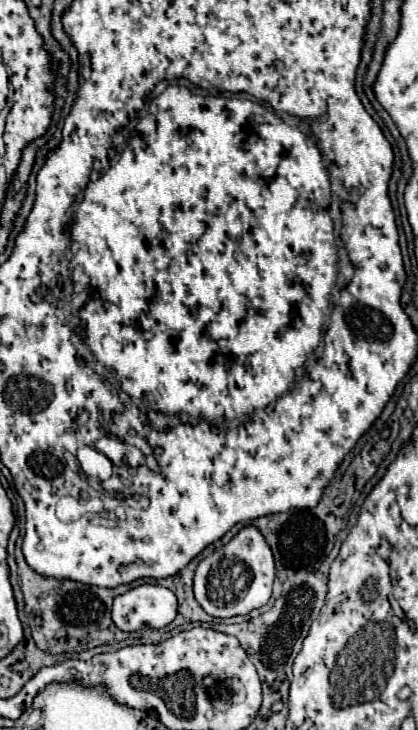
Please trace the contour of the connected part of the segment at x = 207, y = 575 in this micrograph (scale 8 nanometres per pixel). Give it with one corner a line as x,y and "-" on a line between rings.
243,528
229,544
221,550
203,558
193,578
193,592
199,606
215,618
231,618
237,614
249,614
253,608
261,608
271,598
275,578
275,564
267,542
257,528

